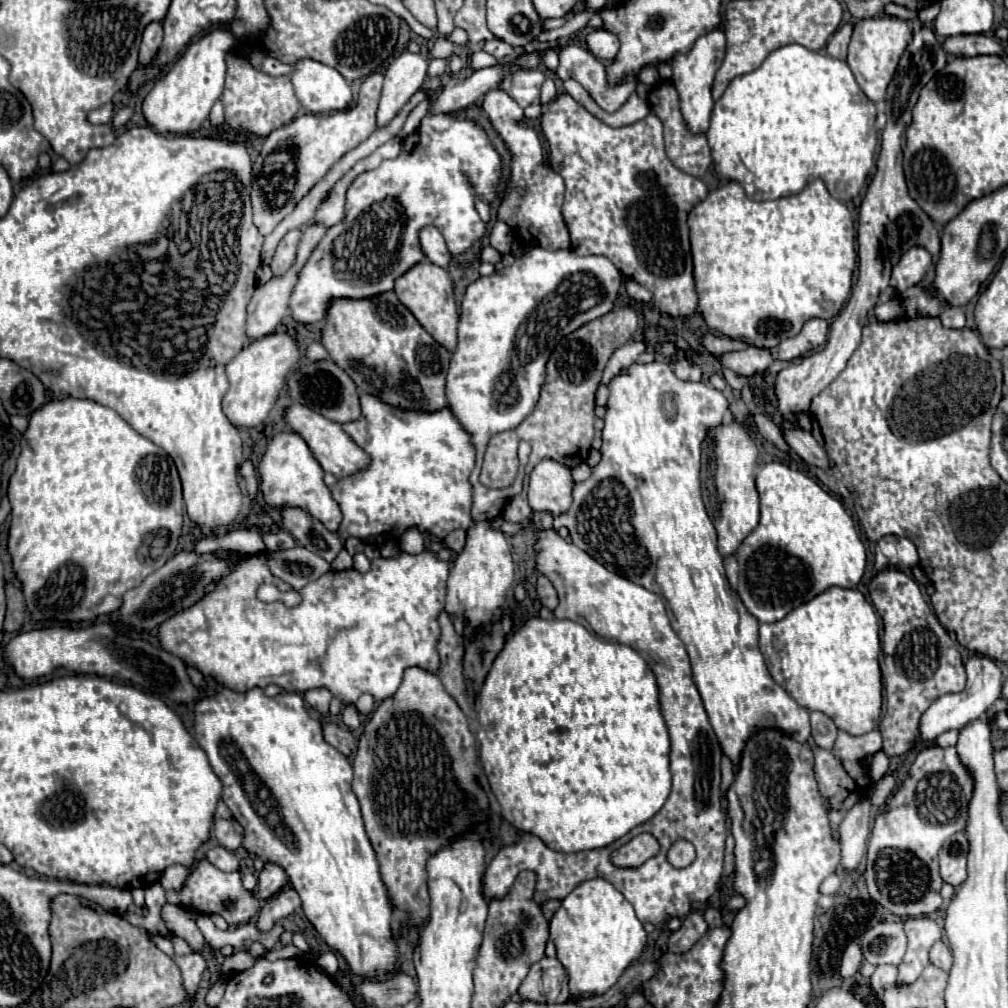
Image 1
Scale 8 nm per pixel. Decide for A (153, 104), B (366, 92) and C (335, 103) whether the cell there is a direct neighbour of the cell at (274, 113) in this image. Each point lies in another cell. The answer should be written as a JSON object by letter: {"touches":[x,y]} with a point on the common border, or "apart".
{"A":{"touches":[226,70]},"B":{"touches":[282,126]},"C":{"touches":[295,93]}}

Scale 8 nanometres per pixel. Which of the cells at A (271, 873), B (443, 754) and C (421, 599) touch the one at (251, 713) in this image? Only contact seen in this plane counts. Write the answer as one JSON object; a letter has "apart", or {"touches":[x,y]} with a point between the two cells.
{"A":{"touches":[282,867]},"B":{"touches":[372,845]},"C":{"touches":[234,690]}}

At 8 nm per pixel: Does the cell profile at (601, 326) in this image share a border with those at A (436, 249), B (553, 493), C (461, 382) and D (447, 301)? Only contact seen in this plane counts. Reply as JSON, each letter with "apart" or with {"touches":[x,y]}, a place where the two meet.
{"A":"apart","B":{"touches":[554,459]},"C":{"touches":[549,357]},"D":"apart"}

